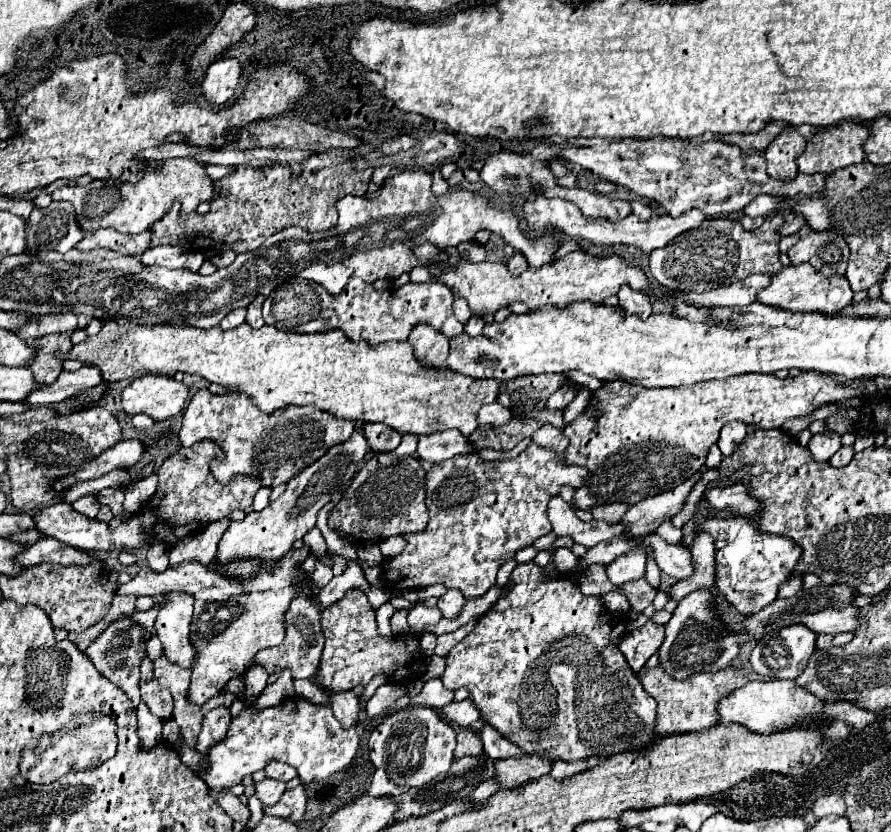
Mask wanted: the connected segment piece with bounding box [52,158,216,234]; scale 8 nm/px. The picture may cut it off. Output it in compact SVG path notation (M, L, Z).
M168 158L156 160L154 170L146 172L140 182L124 184L118 180L94 180L88 186L62 186L52 194L54 202L68 200L74 206L74 214L78 218L78 226L86 230L98 228L114 228L124 234L138 234L150 228L156 220L160 220L170 204L178 198L182 202L182 212L194 212L202 200L212 200L216 190L214 182L206 176L202 164L190 158Z

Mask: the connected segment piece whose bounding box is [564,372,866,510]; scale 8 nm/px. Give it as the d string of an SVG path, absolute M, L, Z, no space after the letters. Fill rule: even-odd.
M802 372L798 376L788 376L784 380L776 376L762 376L762 374L742 374L732 376L730 380L712 380L696 384L694 388L662 388L662 390L646 390L634 384L626 384L622 380L608 382L604 388L592 394L590 406L570 422L564 432L570 440L570 446L564 452L566 464L586 466L590 476L586 486L582 486L576 494L576 506L580 510L592 510L598 504L612 504L612 502L626 502L636 504L648 496L656 496L658 492L666 492L696 472L702 470L708 450L716 444L718 434L724 424L732 420L740 420L744 424L752 424L758 428L782 428L782 424L790 418L808 416L814 410L826 404L840 404L848 398L864 396L864 388L854 388L850 382L838 382L832 376L822 372Z

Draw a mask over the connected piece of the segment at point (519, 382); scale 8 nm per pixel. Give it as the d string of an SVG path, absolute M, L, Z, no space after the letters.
M562 374L518 376L514 380L500 382L498 402L508 408L514 418L532 418L538 410L544 410L550 394L570 382Z

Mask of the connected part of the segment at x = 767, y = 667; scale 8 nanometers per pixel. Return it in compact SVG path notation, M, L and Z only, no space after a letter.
M794 626L758 640L750 664L756 674L776 680L796 680L816 650L816 634L808 628Z

